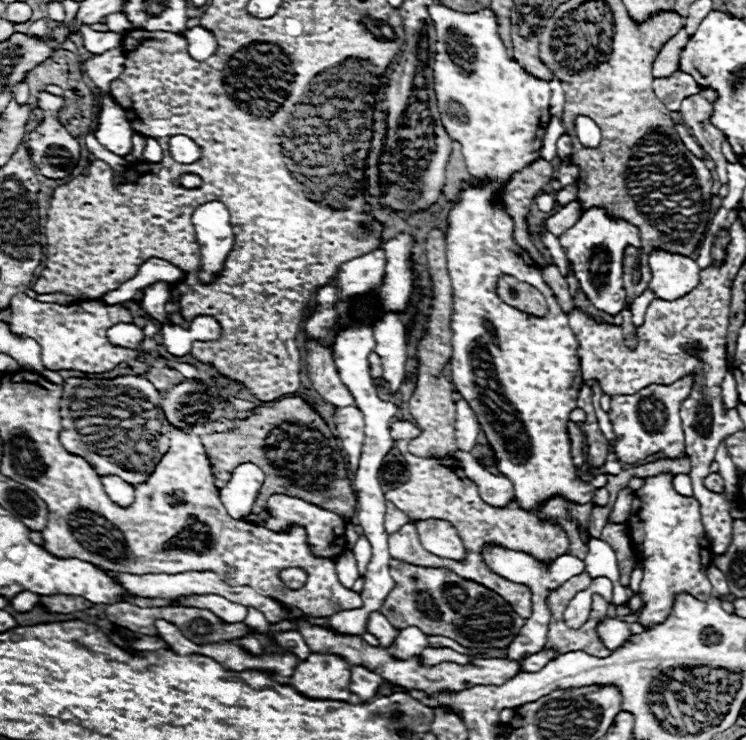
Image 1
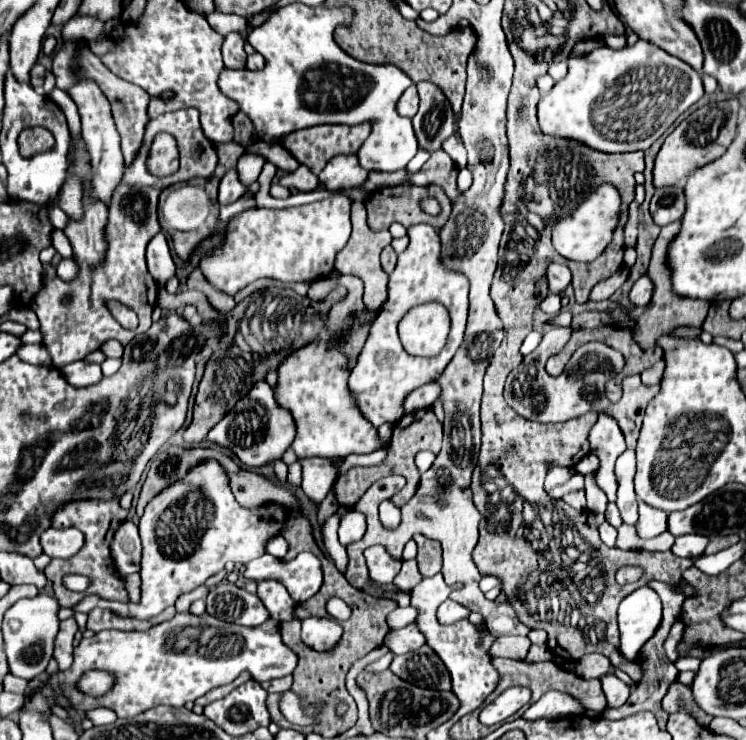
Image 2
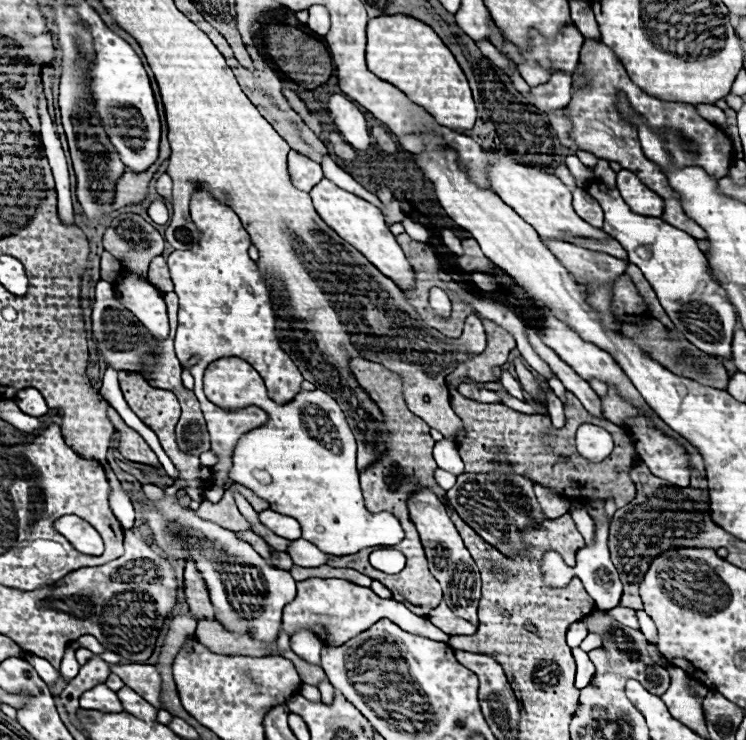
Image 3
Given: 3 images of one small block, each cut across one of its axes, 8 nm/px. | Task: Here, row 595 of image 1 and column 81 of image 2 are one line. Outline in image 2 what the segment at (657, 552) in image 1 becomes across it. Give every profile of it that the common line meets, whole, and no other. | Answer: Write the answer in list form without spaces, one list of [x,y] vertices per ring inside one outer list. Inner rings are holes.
[[[176,612],[172,620],[160,622],[146,632],[118,632],[118,630],[102,630],[92,638],[82,638],[80,644],[74,648],[74,664],[62,672],[62,694],[70,702],[70,706],[78,712],[88,712],[96,706],[106,706],[118,714],[118,718],[132,718],[152,706],[168,704],[168,706],[184,706],[186,702],[194,702],[198,696],[204,696],[208,690],[230,684],[242,672],[250,672],[252,680],[264,682],[292,674],[296,668],[294,652],[282,642],[278,624],[262,624],[256,628],[244,628],[236,624],[222,624],[220,620],[202,614],[194,616],[190,612]],[[90,670],[106,670],[114,676],[114,688],[102,696],[84,696],[78,692],[78,680],[84,672]]]

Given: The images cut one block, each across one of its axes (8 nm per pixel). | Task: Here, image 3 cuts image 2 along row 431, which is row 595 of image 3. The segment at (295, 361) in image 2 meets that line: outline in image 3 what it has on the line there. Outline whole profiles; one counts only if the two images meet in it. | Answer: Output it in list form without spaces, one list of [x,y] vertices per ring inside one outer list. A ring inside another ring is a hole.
[[[308,578],[308,580],[298,582],[298,594],[296,594],[294,602],[284,606],[282,630],[292,636],[300,628],[306,628],[306,630],[314,632],[324,644],[342,646],[350,638],[368,630],[374,622],[378,622],[378,618],[390,618],[392,622],[402,626],[405,631],[426,636],[432,640],[447,643],[450,638],[427,618],[416,616],[400,602],[396,602],[392,598],[384,600],[384,598],[376,596],[370,588],[340,580],[340,578]]]

